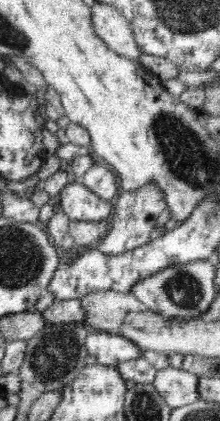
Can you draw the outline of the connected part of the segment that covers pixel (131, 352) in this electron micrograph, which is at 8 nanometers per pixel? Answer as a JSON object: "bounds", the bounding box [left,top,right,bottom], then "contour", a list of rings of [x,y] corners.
{"bounds":[85,331,141,365],"contour":[[[90,331],[85,340],[88,355],[95,355],[101,365],[117,365],[135,358],[141,358],[141,349],[122,335]]]}

